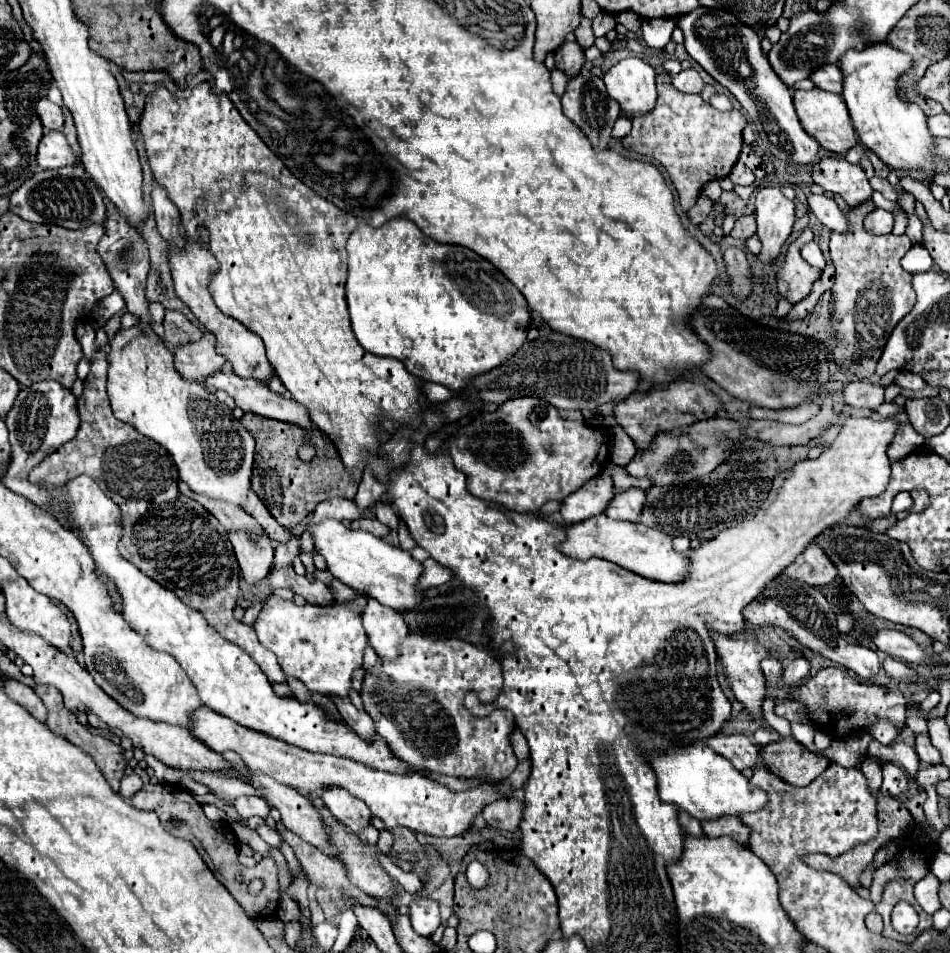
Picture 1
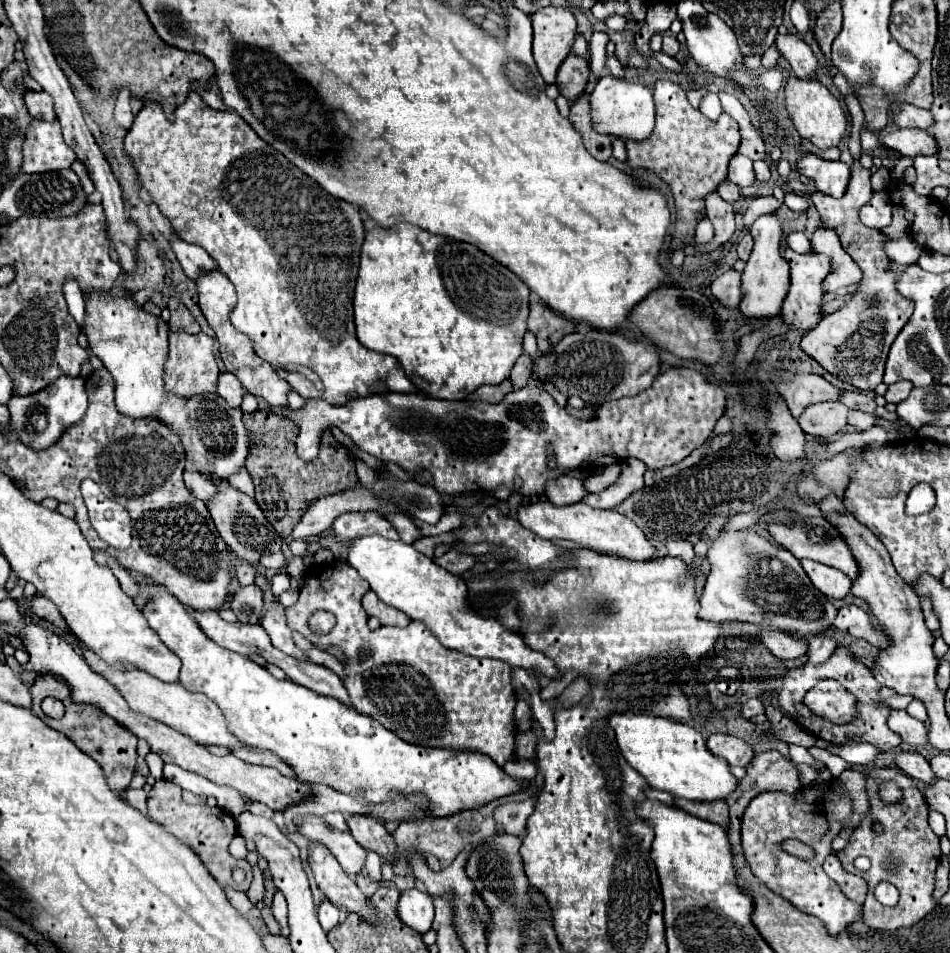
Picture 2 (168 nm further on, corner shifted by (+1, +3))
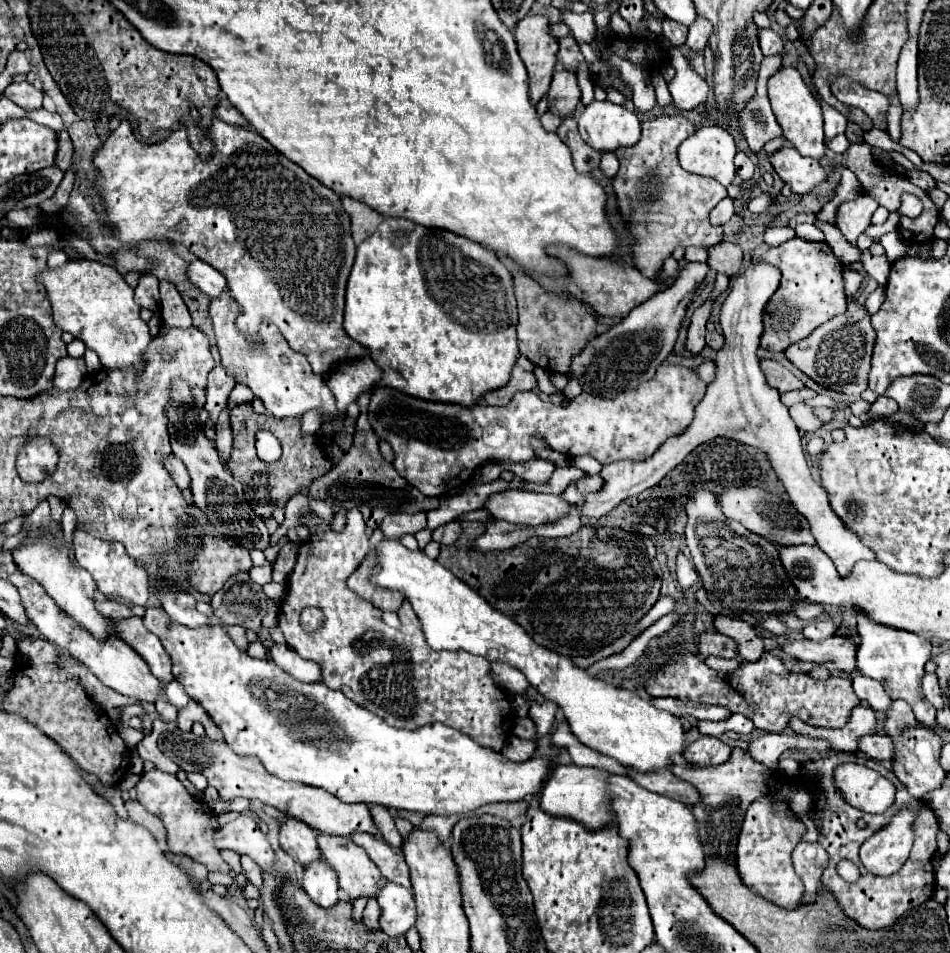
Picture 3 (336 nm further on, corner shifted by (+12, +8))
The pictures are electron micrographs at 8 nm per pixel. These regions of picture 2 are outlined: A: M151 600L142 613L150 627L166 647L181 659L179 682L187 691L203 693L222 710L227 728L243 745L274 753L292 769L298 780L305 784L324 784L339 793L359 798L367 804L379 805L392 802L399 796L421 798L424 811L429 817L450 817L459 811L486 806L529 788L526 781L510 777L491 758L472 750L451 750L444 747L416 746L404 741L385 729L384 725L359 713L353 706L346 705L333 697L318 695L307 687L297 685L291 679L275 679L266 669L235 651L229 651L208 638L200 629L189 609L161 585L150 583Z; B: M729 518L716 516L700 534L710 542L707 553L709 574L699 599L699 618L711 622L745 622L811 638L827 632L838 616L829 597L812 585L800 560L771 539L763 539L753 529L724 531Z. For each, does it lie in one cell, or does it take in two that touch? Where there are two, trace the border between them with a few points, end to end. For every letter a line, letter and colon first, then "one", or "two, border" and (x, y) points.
A: one
B: one

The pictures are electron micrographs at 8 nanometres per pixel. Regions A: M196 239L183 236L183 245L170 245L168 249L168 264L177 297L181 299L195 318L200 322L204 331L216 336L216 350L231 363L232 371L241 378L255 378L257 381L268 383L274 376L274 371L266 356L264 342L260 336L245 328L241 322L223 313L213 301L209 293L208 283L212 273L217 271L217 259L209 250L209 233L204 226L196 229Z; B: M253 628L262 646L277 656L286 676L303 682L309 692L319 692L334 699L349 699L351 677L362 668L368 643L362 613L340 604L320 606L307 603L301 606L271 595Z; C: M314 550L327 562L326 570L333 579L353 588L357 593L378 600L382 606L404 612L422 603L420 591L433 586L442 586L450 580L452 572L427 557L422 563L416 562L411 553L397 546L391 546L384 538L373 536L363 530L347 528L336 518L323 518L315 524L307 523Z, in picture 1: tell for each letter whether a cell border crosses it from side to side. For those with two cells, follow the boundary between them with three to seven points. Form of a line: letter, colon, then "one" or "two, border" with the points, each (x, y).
A: one
B: one
C: two, border (422, 563), (422, 571), (415, 584), (420, 590)

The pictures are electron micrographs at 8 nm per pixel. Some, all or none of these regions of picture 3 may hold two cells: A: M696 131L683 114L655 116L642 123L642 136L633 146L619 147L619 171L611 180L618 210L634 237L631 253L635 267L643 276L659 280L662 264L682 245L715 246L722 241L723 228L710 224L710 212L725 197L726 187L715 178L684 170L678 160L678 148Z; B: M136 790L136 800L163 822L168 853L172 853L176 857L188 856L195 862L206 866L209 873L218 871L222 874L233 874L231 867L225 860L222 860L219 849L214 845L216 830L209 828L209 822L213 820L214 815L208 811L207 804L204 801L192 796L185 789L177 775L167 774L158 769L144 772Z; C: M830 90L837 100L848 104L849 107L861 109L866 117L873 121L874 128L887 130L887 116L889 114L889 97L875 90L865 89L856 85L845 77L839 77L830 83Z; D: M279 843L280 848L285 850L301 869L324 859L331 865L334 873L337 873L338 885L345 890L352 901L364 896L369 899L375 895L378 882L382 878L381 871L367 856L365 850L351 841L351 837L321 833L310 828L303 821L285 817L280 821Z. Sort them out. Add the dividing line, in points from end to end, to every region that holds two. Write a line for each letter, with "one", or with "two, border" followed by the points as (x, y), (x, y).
A: one
B: one
C: one
D: two, border (318, 832), (316, 842), (323, 858)

